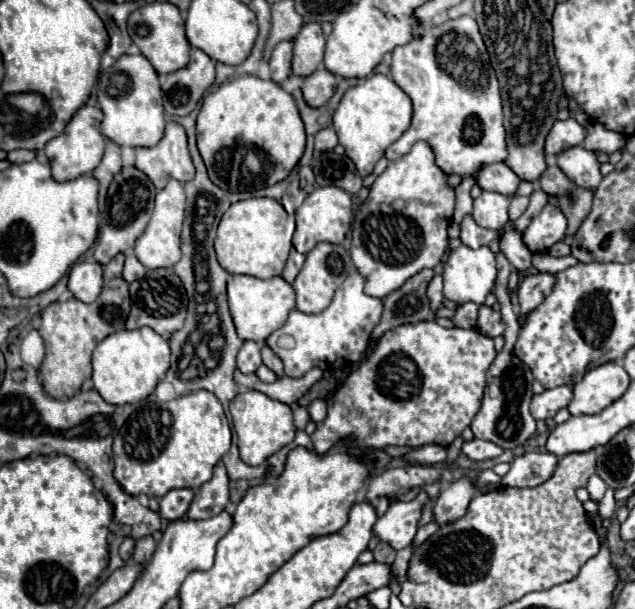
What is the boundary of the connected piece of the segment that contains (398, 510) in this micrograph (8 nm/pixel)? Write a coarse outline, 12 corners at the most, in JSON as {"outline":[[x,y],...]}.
{"outline":[[426,500],[392,504],[372,528],[374,536],[402,550],[416,536]]}

